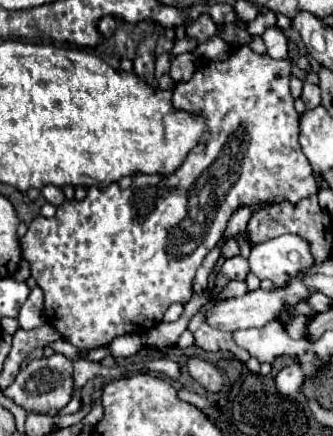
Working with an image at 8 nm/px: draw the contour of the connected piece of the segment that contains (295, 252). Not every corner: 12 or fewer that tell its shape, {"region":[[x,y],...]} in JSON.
{"region":[[281,235],[253,245],[249,265],[281,287],[311,267],[309,245]]}

